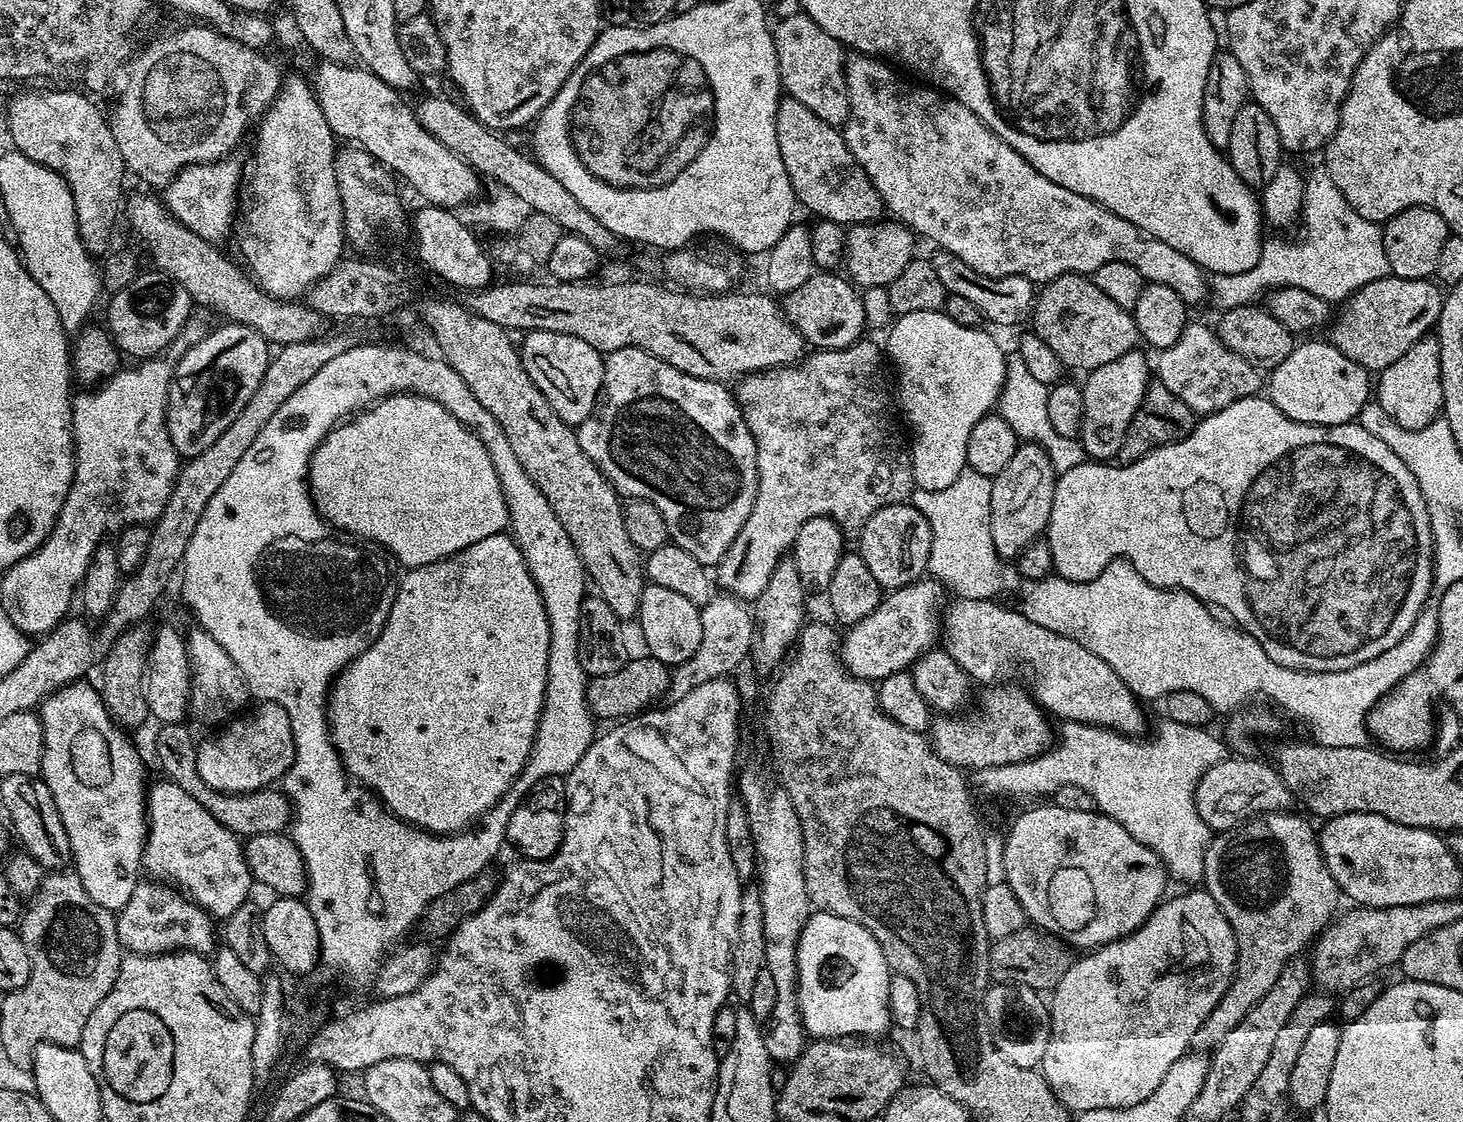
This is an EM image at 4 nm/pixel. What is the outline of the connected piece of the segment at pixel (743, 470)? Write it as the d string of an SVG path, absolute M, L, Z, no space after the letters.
M641 348L614 350L604 356L604 377L596 399L596 408L578 426L582 450L599 466L600 473L610 481L617 493L624 498L645 500L658 506L658 510L666 522L669 541L682 546L682 550L686 550L686 554L694 554L694 558L698 558L698 562L702 562L706 566L719 564L720 559L726 554L730 542L734 542L738 530L742 530L756 501L756 443L746 426L746 418L742 414L739 404L736 403L735 395L729 389L727 392L724 388L727 387L719 380L694 378L658 358L654 358L650 353L642 351Z

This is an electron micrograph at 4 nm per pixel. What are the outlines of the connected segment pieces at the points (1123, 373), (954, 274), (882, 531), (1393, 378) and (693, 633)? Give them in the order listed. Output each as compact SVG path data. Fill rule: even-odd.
M1133 350L1122 354L1122 358L1114 358L1114 362L1106 362L1106 366L1098 366L1094 371L1087 373L1083 379L1084 421L1078 439L1084 445L1085 453L1093 461L1108 462L1119 457L1122 438L1126 438L1126 430L1130 426L1138 406L1142 406L1142 398L1150 383L1150 360L1147 360L1140 350Z
M943 250L933 251L930 259L935 274L945 287L947 295L959 294L967 298L974 306L978 306L981 317L992 324L1016 324L1019 320L1027 321L1036 302L1037 289L1033 281L1025 276L987 276L978 274L978 270L970 270L962 258Z
M911 502L891 504L878 510L858 533L858 551L870 566L870 574L878 578L881 589L891 590L912 584L928 572L931 552L930 522Z
M1435 335L1423 336L1398 362L1390 362L1384 372L1379 373L1374 384L1375 403L1390 414L1398 426L1406 430L1421 432L1426 426L1437 423L1444 406L1442 366L1440 365L1440 343Z
M645 583L640 595L640 632L644 635L647 655L658 658L658 662L675 666L686 662L686 658L694 658L694 650L698 650L698 642L702 642L702 618L700 608L675 590L667 586Z

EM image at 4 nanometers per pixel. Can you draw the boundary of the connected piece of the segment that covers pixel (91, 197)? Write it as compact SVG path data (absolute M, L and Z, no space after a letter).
M20 92L8 104L8 132L12 135L11 147L23 152L34 162L44 164L57 172L70 186L74 198L76 221L82 242L93 257L100 258L109 251L112 240L112 227L122 216L122 197L124 188L120 183L126 177L122 150L114 142L112 125L100 113L100 108L92 100L87 100L80 92Z

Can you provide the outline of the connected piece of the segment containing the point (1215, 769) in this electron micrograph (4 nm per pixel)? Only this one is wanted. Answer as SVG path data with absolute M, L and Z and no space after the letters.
M1229 758L1218 762L1218 766L1210 766L1210 770L1202 774L1196 787L1198 814L1202 814L1202 822L1206 822L1206 826L1216 834L1227 832L1230 828L1237 828L1239 824L1244 823L1245 820L1251 820L1253 816L1263 816L1269 812L1283 812L1291 809L1291 804L1294 804L1292 791L1286 786L1286 782L1282 782L1280 773L1271 763L1263 764L1260 760L1244 760L1248 758L1236 759L1240 760Z

